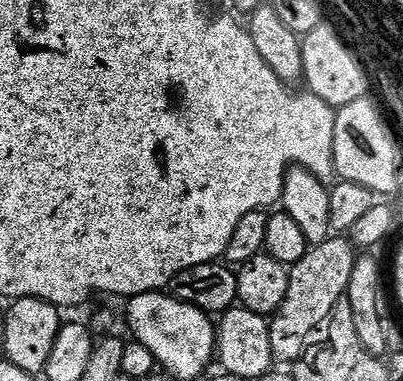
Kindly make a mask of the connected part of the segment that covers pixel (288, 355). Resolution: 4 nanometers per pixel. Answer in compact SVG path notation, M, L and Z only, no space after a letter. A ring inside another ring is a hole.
M331 235L323 243L312 246L289 269L287 295L283 295L283 303L272 314L269 321L271 335L271 351L274 362L302 360L309 336L317 328L324 326L329 320L335 303L339 303L348 294L351 271L355 269L359 253L352 240L341 235ZM306 344L306 345L305 345ZM302 352L302 353L301 353Z

